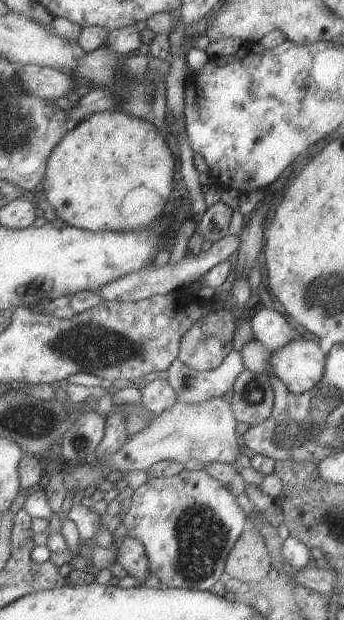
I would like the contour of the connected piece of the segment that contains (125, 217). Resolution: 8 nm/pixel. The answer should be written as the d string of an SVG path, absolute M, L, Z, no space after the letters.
M118 109L98 112L71 126L48 160L46 178L41 187L57 218L72 226L92 232L128 232L144 230L168 211L171 200L179 193L176 158L152 120L134 118Z

